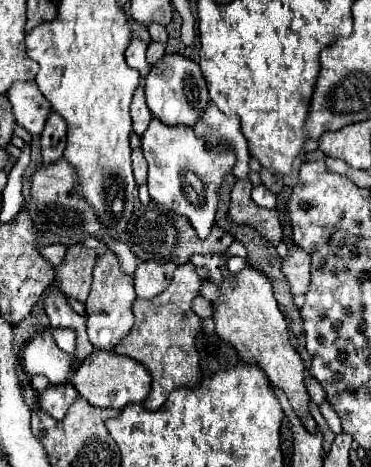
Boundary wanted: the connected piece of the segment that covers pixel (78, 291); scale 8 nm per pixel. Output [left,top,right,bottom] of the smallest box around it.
[56,243,94,303]

